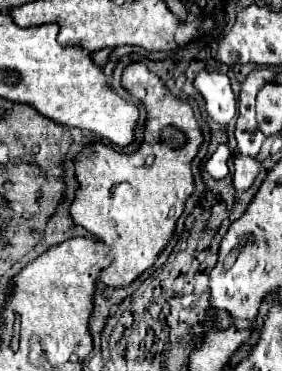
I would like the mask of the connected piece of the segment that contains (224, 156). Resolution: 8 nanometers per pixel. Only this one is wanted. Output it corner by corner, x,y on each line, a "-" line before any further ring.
219,145
217,151
215,151
215,153
209,157
209,161
205,163
205,171
207,171
209,177
213,177
213,179
223,179
223,177
229,173
227,161
229,161
229,149
227,149
227,145

